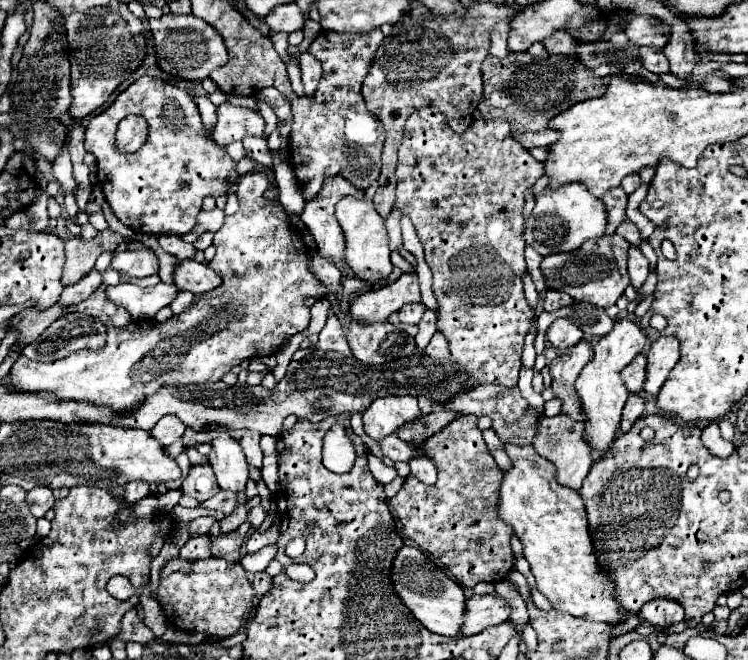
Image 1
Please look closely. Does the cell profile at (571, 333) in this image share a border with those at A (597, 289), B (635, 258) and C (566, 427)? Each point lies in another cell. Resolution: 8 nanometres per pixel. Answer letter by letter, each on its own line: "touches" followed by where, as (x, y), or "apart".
A: apart
B: apart
C: apart

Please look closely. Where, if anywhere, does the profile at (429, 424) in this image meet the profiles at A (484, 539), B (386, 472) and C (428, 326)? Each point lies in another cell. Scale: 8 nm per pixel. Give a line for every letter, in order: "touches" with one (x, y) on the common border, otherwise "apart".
A: touches (442, 430)
B: apart
C: apart

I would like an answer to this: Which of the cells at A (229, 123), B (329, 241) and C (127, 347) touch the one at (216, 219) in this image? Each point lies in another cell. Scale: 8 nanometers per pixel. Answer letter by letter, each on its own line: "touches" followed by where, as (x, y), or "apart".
A: apart
B: apart
C: touches (222, 223)

